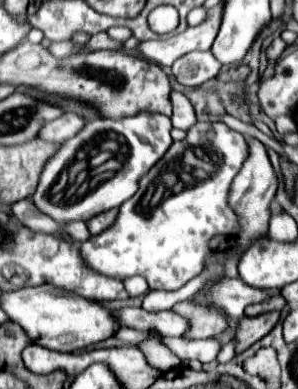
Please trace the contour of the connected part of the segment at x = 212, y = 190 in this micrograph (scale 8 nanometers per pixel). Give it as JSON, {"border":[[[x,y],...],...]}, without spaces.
{"border":[[[220,121],[206,123],[206,137],[202,135],[196,143],[174,141],[164,159],[142,177],[136,195],[120,207],[116,223],[80,245],[82,259],[106,277],[142,275],[150,289],[180,289],[202,273],[210,237],[238,233],[236,213],[228,207],[228,189],[246,157],[244,135]]]}

